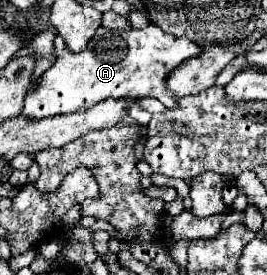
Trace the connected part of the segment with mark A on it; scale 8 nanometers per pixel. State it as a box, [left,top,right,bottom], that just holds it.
[21,25,201,119]

